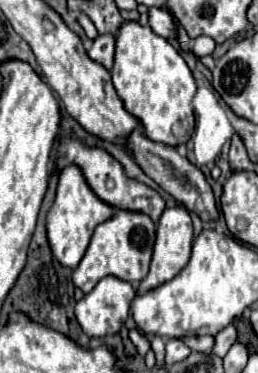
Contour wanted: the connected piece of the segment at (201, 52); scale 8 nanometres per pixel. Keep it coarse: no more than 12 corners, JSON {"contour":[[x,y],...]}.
{"contour":[[208,36],[192,40],[196,56],[208,56],[214,50],[214,40]]}

